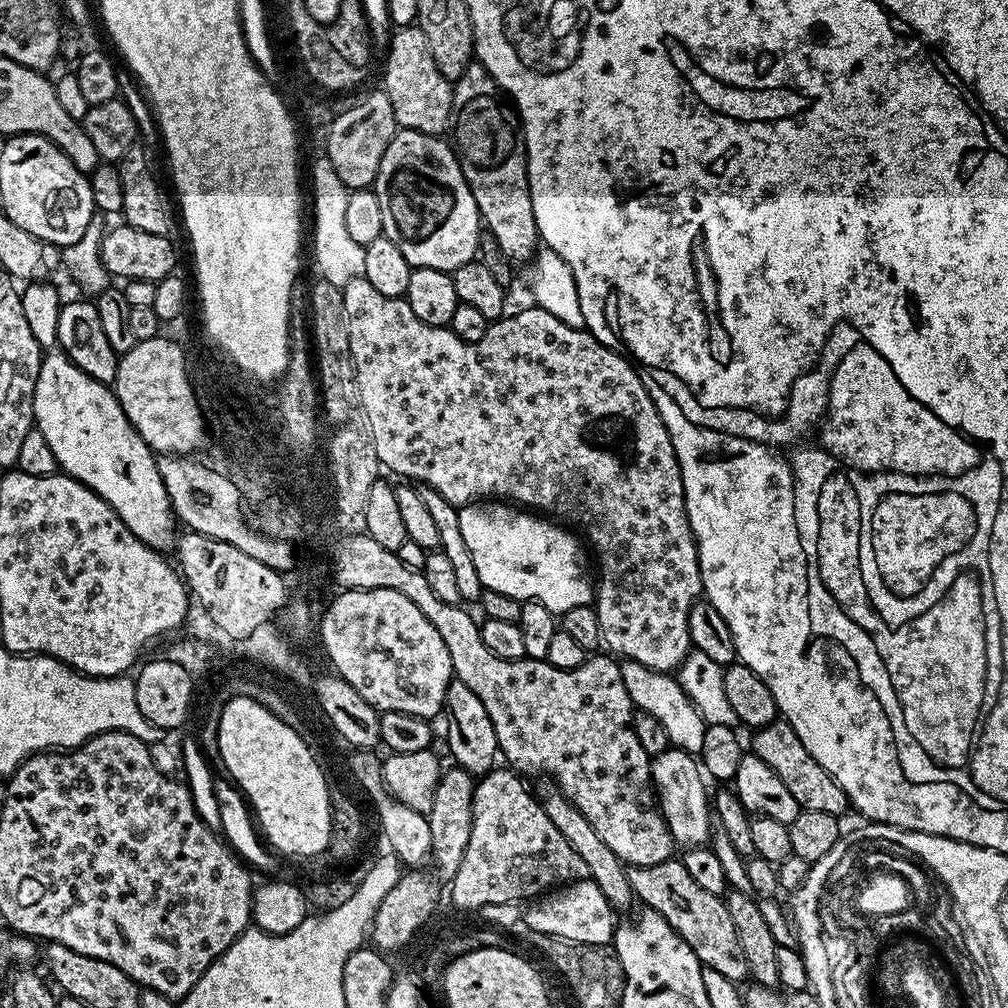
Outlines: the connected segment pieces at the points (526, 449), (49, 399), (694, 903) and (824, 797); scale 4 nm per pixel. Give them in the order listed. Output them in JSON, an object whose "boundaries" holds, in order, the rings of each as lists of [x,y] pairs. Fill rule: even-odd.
{"boundaries":[[[[363,276],[354,278],[342,291],[346,326],[350,334],[350,354],[356,371],[362,412],[369,422],[370,434],[381,465],[387,471],[389,468],[390,471],[397,472],[405,481],[433,488],[435,492],[442,494],[442,498],[446,498],[446,502],[457,506],[480,502],[485,498],[499,498],[540,514],[561,516],[556,517],[561,521],[573,520],[588,535],[587,543],[590,548],[592,543],[593,550],[600,555],[600,580],[598,576],[594,584],[594,607],[598,614],[603,647],[613,657],[642,662],[642,666],[655,672],[675,673],[692,648],[688,615],[693,604],[702,596],[700,563],[696,553],[696,540],[692,536],[686,514],[682,474],[678,458],[674,454],[672,439],[646,386],[642,386],[635,367],[619,352],[598,343],[591,332],[584,328],[566,326],[566,322],[558,322],[554,314],[535,306],[489,323],[484,337],[478,343],[471,344],[453,334],[451,327],[435,328],[422,322],[418,314],[410,310],[407,299],[387,296],[374,290],[374,286],[370,286],[370,282]]],[[[29,283],[20,298],[34,338],[41,349],[47,350],[40,362],[40,377],[34,390],[35,431],[40,432],[50,450],[54,450],[57,465],[90,491],[98,493],[137,538],[155,552],[171,553],[178,539],[178,517],[162,482],[162,474],[158,472],[157,453],[128,421],[116,401],[115,391],[78,370],[64,349],[57,346],[56,327],[62,299],[48,284]]],[[[679,859],[658,862],[654,866],[628,868],[630,888],[637,901],[644,908],[653,908],[671,926],[680,937],[694,950],[694,954],[706,968],[718,970],[725,978],[733,982],[749,979],[746,954],[742,952],[742,942],[738,942],[738,930],[730,922],[728,908],[723,899],[702,890],[694,882],[686,866]]],[[[771,720],[765,728],[755,729],[751,736],[751,755],[762,758],[762,762],[766,762],[766,766],[770,766],[770,770],[774,770],[778,778],[782,778],[782,786],[786,786],[786,790],[794,794],[801,809],[822,810],[822,814],[830,814],[837,818],[843,817],[844,811],[849,811],[848,795],[841,790],[838,782],[834,782],[830,774],[826,774],[826,770],[822,770],[822,766],[818,766],[818,762],[814,762],[814,758],[810,758],[806,746],[802,746],[802,738],[794,734],[787,720]]]]}

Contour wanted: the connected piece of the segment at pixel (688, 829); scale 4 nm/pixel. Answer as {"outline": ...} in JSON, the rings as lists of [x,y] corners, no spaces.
{"outline":[[[669,747],[662,754],[651,757],[650,760],[653,785],[658,791],[660,809],[673,836],[673,841],[684,848],[705,845],[712,834],[712,810],[710,796],[706,794],[701,767],[697,759],[689,752],[679,748]]]}

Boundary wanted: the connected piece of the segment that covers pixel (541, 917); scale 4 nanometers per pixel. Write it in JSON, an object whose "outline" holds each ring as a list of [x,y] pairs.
{"outline":[[[591,880],[575,881],[541,897],[535,904],[524,914],[524,924],[529,927],[528,930],[533,933],[550,933],[556,937],[570,938],[571,941],[582,942],[588,945],[609,945],[615,937],[616,921],[614,922],[615,911],[607,898],[598,886]]]}

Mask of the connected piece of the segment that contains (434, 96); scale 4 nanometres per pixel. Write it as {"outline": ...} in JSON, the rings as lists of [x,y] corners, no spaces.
{"outline":[[[409,26],[393,31],[387,45],[388,65],[384,68],[383,91],[394,106],[394,118],[401,129],[421,132],[427,136],[440,136],[449,127],[452,115],[453,85],[440,73],[430,54],[426,34],[419,26]]]}

